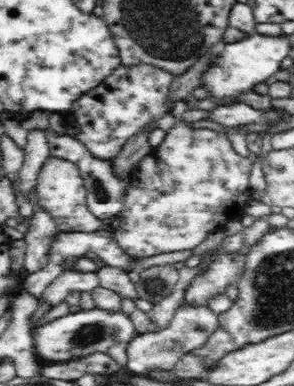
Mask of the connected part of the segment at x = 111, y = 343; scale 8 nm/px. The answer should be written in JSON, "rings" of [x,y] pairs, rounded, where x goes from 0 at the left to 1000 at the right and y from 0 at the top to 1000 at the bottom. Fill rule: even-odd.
{"rings":[[[320,798],[241,808],[126,842],[126,847],[112,845],[102,868],[112,876],[119,915],[150,943],[224,938],[323,912],[350,912],[371,917],[398,940],[425,946],[425,935],[432,935],[425,899],[466,863],[446,826],[415,806],[364,808]]]}

